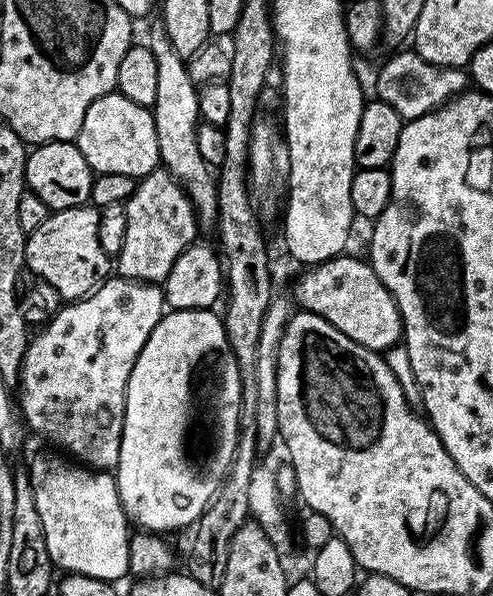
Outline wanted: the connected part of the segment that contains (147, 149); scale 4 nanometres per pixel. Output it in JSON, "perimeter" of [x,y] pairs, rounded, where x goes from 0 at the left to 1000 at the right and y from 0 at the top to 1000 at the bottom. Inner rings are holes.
{"perimeter":[[[239,153],[197,164],[197,171],[172,185],[172,205],[164,205],[156,240],[164,258],[172,258],[172,272],[181,272],[193,292],[211,289],[288,299],[327,275],[308,183],[262,171],[262,164],[243,161]]]}

